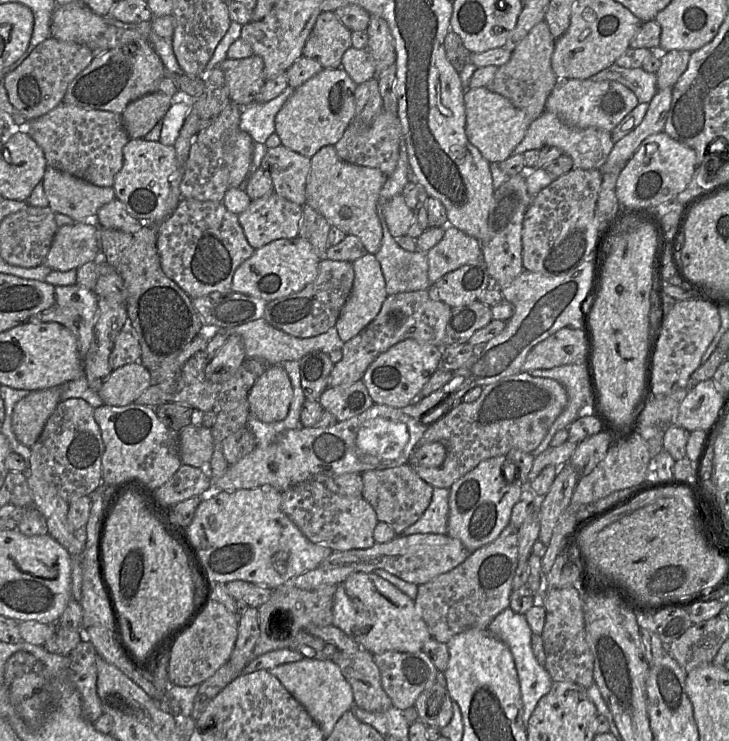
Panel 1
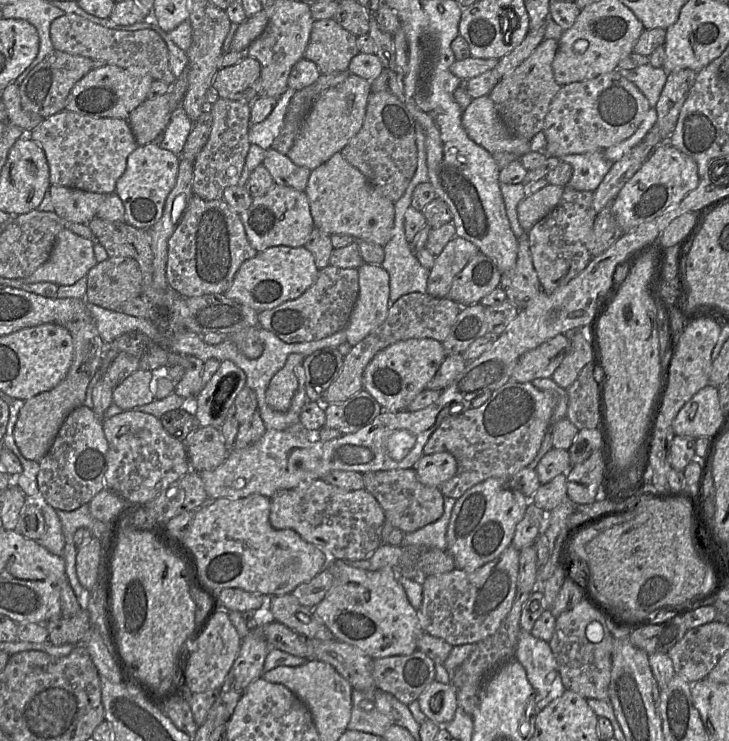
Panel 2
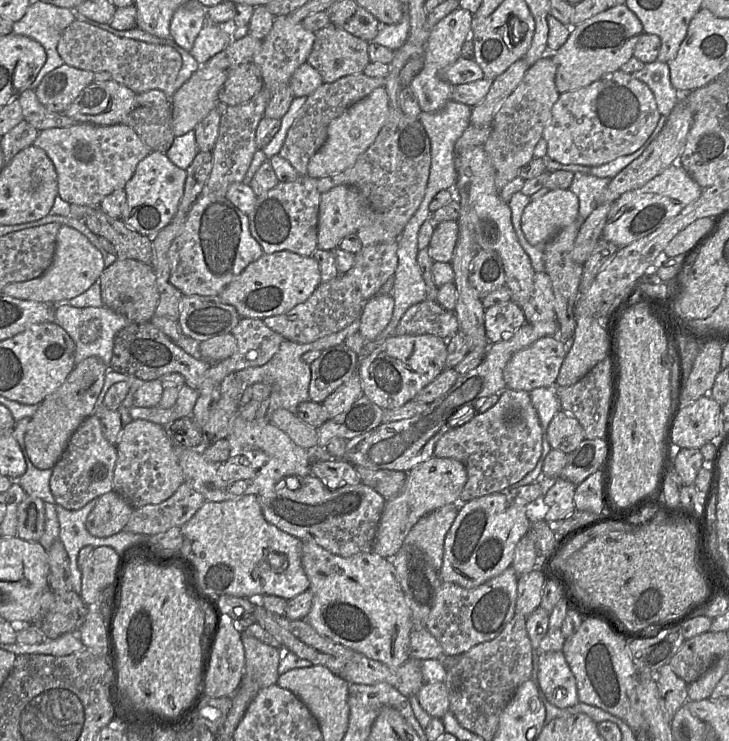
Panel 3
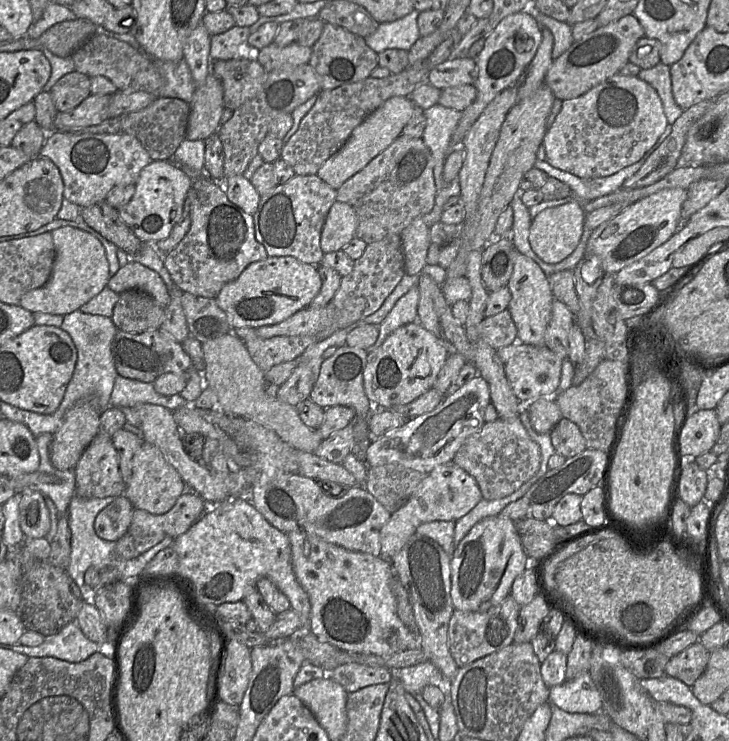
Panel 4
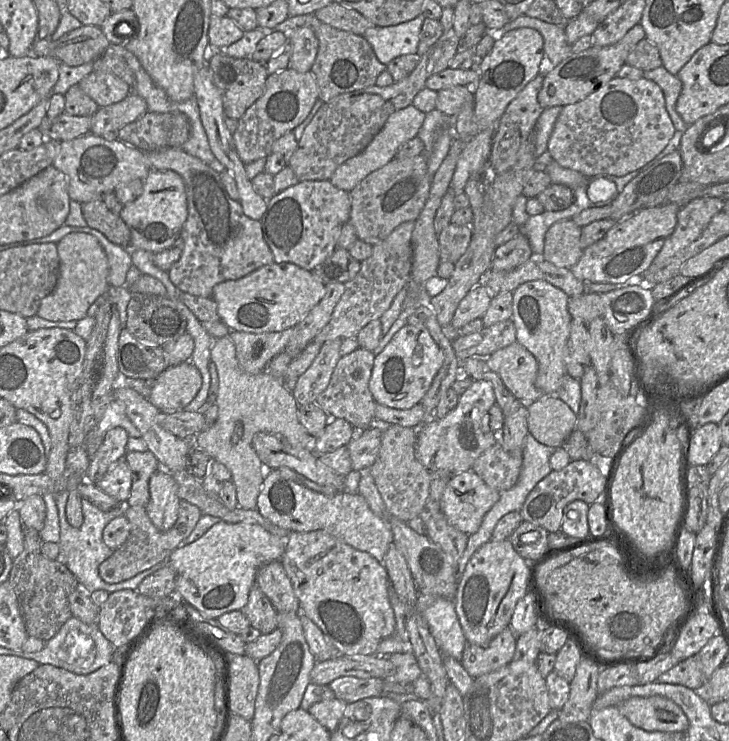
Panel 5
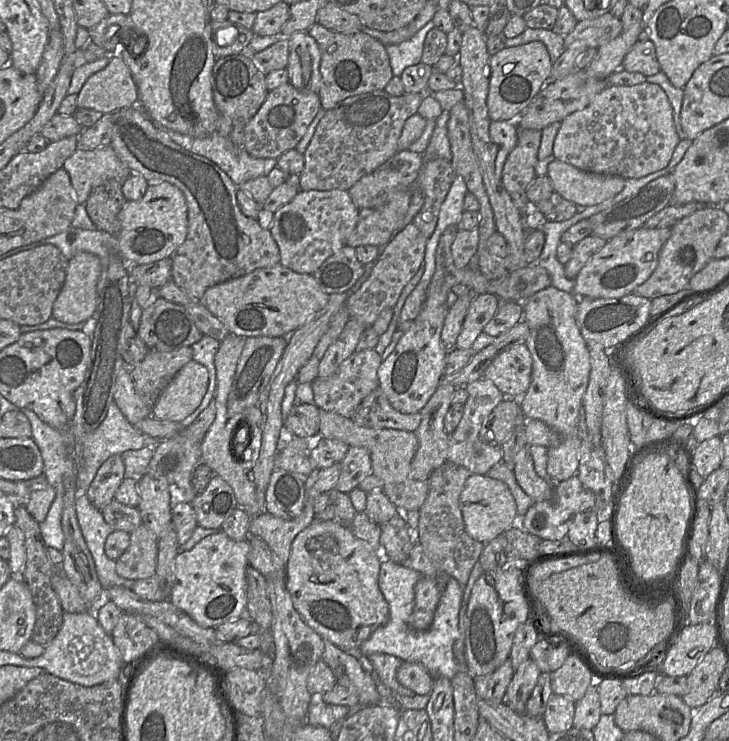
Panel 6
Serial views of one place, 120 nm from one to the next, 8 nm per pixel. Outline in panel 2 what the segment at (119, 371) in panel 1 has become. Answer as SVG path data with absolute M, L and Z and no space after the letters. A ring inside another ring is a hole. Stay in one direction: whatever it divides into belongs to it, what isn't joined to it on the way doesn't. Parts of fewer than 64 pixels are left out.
M138 368L113 388L113 403L125 411L152 402L156 399L154 395L155 378L154 372Z

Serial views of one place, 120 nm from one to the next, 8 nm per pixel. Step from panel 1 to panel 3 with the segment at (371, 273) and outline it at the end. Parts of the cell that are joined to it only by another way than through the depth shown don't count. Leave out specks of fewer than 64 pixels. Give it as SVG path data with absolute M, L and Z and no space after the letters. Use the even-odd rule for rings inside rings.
M377 294L367 300L360 316L359 332L366 342L375 340L389 324L394 310L391 295Z

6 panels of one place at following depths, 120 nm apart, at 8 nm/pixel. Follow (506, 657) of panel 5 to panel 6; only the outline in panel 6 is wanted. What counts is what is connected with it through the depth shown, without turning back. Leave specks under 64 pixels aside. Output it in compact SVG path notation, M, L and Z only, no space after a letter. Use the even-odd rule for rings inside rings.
M509 656L494 672L474 677L477 696L493 702L502 702L513 674L514 669Z

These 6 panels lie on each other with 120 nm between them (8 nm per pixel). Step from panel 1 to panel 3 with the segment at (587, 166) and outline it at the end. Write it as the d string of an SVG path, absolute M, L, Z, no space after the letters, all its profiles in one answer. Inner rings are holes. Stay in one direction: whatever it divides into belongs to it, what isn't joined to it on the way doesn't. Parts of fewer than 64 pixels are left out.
M575 172L569 188L579 199L579 217L583 223L591 212L600 205L600 197L606 191L611 179L593 174Z

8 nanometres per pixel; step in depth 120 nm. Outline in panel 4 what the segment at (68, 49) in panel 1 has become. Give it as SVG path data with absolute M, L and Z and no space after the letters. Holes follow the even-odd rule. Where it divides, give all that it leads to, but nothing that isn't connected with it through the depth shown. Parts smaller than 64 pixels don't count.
M70 72L54 84L50 93L58 112L71 111L91 94L91 77Z

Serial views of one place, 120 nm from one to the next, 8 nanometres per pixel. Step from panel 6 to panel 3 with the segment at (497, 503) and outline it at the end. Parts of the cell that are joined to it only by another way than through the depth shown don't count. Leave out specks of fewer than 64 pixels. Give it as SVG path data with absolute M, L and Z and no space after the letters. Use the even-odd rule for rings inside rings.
M433 456L410 470L401 491L386 501L373 549L376 554L392 559L403 547L404 539L417 521L448 504L460 504L460 494L467 481L464 465L452 458Z

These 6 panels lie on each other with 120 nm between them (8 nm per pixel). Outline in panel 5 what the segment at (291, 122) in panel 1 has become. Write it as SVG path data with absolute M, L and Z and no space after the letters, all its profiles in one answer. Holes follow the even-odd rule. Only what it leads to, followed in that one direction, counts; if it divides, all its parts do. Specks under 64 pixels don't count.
M409 105L389 116L380 132L373 138L370 144L358 155L341 164L333 173L330 182L339 189L350 192L370 173L380 169L394 159L400 147L407 141L418 136L425 120L424 112L414 105Z

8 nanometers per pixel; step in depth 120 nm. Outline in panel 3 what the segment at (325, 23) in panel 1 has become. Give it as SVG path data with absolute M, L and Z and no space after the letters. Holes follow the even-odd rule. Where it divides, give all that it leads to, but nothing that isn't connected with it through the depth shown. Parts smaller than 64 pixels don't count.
M329 23L315 33L307 62L321 75L324 83L363 73L370 63L368 43Z

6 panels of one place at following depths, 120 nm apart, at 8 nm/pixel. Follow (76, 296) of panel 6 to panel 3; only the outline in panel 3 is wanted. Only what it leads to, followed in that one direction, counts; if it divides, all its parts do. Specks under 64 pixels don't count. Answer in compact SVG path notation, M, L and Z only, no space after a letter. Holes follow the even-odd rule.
M62 225L56 239L54 260L48 270L35 279L10 283L2 289L2 292L22 300L33 300L49 305L62 304L86 291L98 281L104 269L104 258L101 252L88 238L76 229Z

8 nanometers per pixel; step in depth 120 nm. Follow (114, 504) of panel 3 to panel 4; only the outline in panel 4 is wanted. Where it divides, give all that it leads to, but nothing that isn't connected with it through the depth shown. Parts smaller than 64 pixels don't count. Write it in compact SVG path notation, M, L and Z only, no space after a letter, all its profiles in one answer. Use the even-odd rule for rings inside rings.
M123 494L102 509L94 521L96 535L105 541L118 541L129 529L134 507Z

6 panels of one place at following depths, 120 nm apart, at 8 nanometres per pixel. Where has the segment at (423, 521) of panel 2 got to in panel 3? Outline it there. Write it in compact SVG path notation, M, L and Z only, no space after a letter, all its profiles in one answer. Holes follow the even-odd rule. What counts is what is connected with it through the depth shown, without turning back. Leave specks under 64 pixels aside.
M354 466L363 484L371 487L386 501L395 497L403 488L407 473L396 470L373 470Z

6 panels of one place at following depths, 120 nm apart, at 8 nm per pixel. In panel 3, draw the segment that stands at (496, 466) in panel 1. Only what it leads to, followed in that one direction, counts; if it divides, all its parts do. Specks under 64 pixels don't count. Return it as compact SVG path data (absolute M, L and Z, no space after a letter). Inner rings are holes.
M505 493L461 502L445 537L443 565L439 571L441 580L471 589L500 575L512 565L515 548L529 530L526 507L514 503Z

